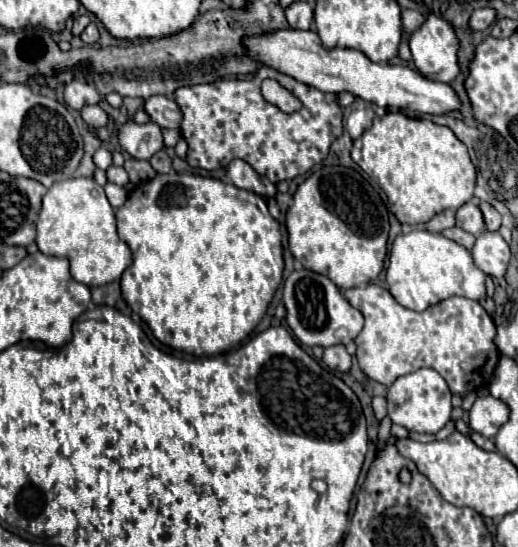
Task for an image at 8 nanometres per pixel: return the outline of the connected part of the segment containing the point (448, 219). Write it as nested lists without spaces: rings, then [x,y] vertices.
[[[444,210],[440,214],[436,214],[428,224],[426,224],[426,230],[428,232],[442,232],[446,228],[452,228],[454,226],[454,210]]]

